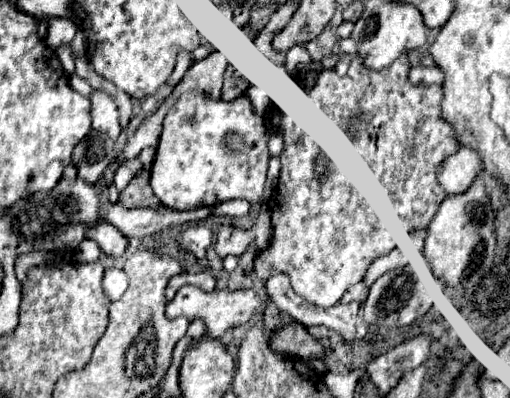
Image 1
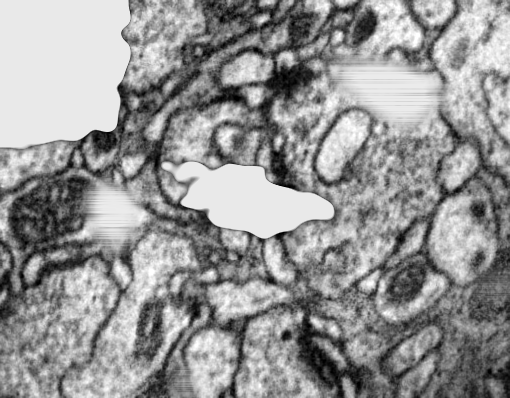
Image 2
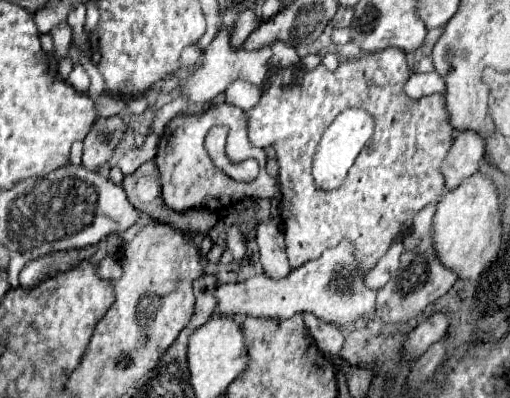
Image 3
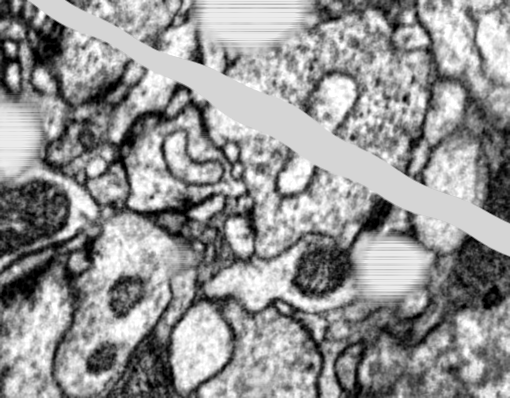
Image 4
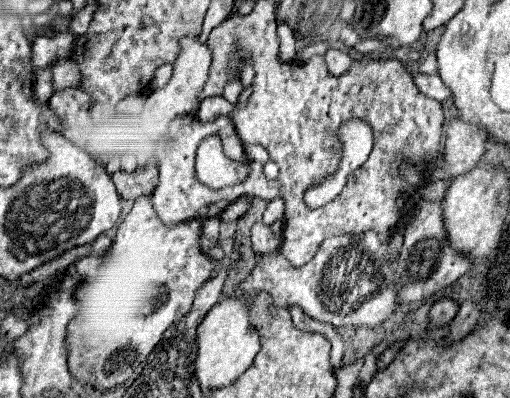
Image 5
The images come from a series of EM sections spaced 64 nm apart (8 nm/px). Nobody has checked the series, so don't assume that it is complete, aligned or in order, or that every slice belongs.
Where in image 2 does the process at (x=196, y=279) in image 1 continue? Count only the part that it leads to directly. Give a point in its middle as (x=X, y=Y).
(x=211, y=275)

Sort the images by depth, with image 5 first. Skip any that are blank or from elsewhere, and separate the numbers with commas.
5, 4, 3, 2, 1

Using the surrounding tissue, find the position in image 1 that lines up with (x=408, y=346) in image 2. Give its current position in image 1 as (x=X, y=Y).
(x=402, y=352)

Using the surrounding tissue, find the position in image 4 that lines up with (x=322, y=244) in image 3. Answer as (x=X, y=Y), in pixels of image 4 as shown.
(x=292, y=240)

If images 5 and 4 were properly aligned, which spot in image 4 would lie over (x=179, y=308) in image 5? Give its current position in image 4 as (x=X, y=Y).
(x=157, y=302)

